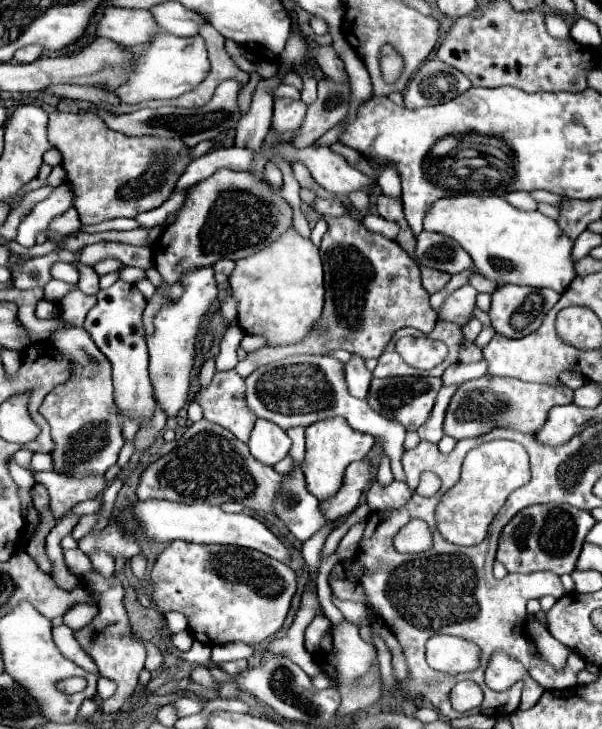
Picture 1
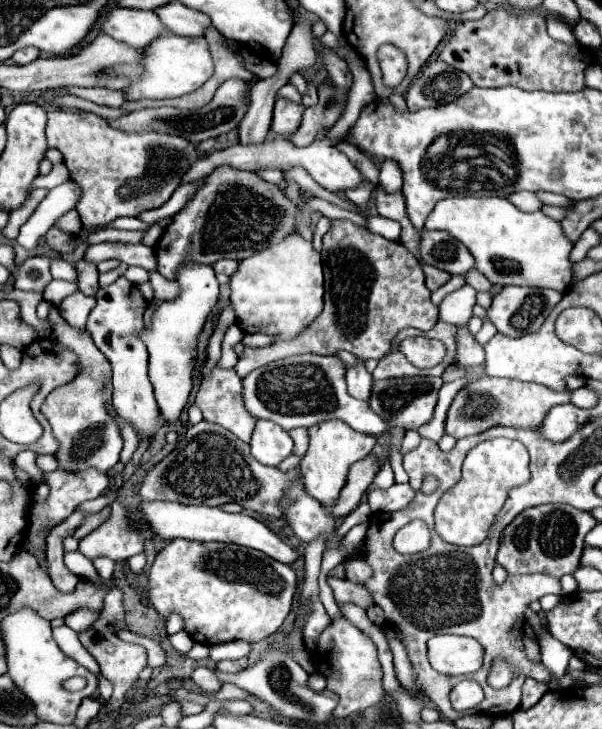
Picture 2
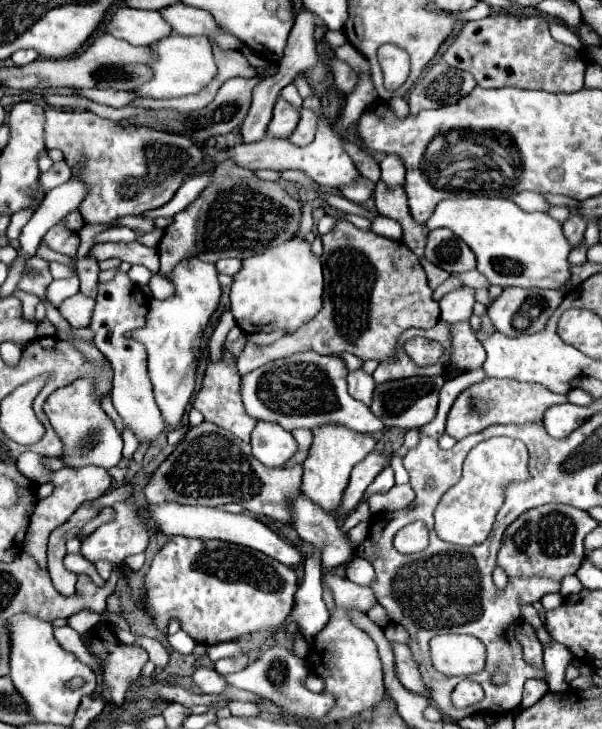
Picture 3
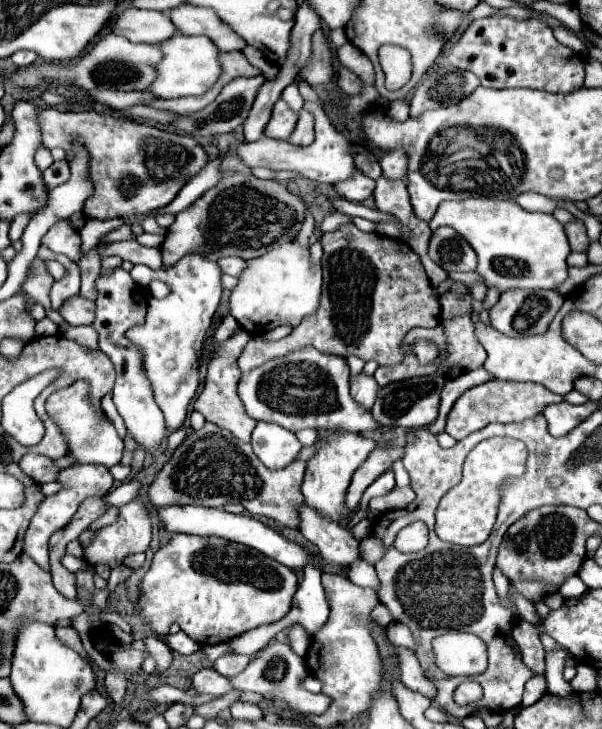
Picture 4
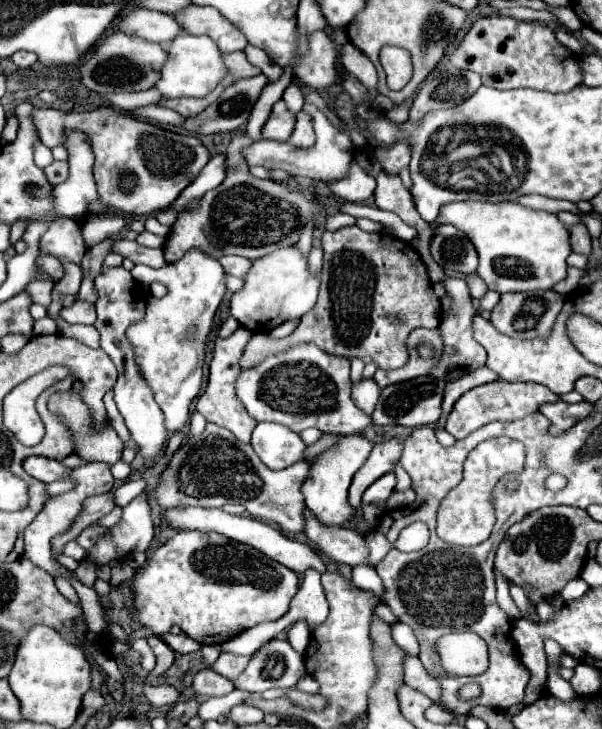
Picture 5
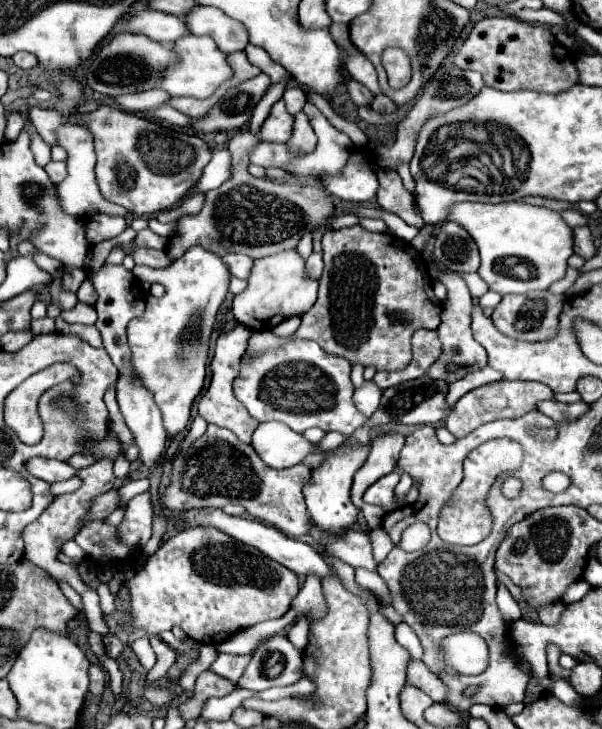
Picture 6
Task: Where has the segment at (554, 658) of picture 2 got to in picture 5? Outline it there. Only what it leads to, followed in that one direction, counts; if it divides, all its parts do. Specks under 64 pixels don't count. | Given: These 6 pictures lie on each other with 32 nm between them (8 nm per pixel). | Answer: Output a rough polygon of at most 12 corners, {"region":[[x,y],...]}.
{"region":[[560,654],[548,662],[548,692],[560,700],[576,698],[570,682],[558,672]]}

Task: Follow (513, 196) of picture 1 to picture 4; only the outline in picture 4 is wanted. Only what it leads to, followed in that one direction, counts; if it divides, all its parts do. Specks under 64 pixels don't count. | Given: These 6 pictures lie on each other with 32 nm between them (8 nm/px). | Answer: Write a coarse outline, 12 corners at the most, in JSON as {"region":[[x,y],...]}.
{"region":[[520,194],[514,202],[528,212],[552,212],[562,206],[546,196]]}

